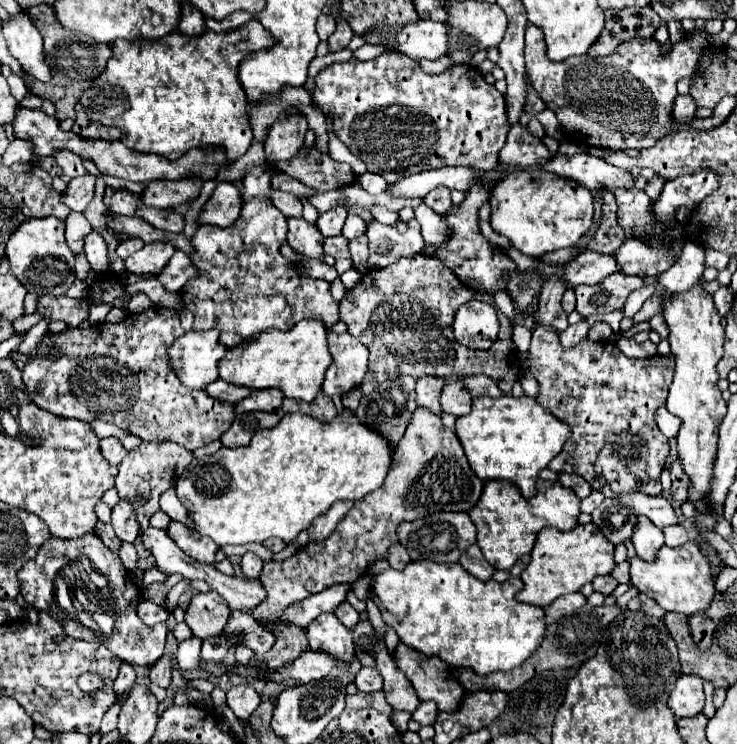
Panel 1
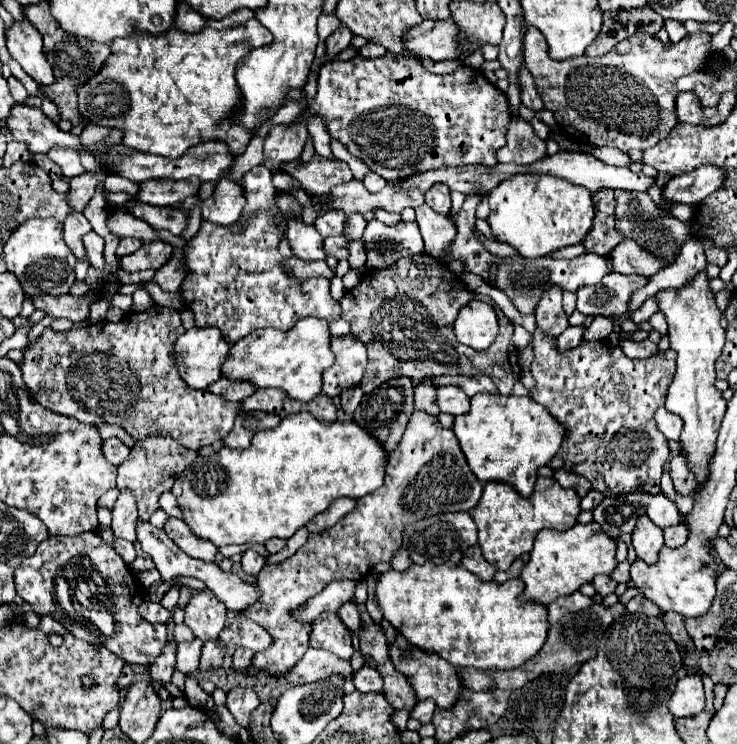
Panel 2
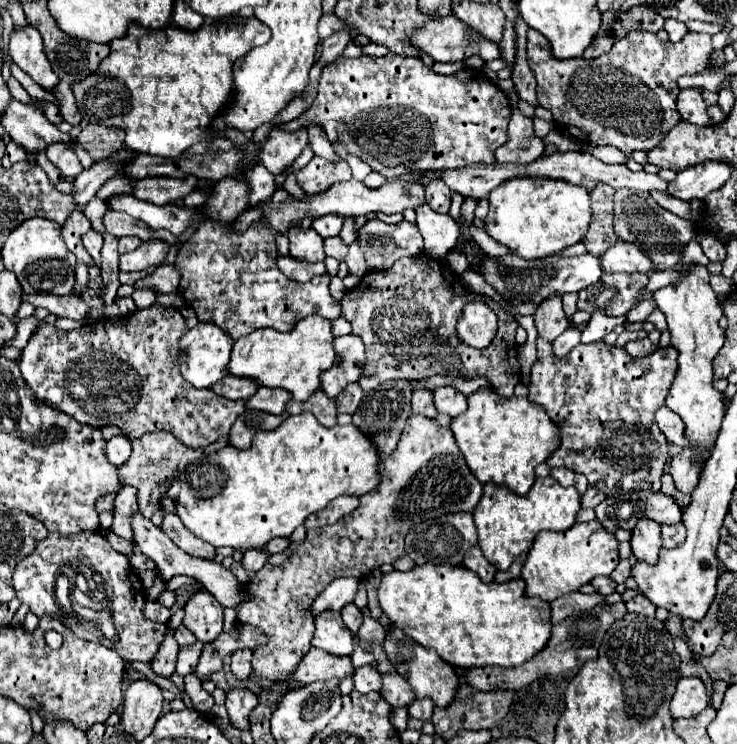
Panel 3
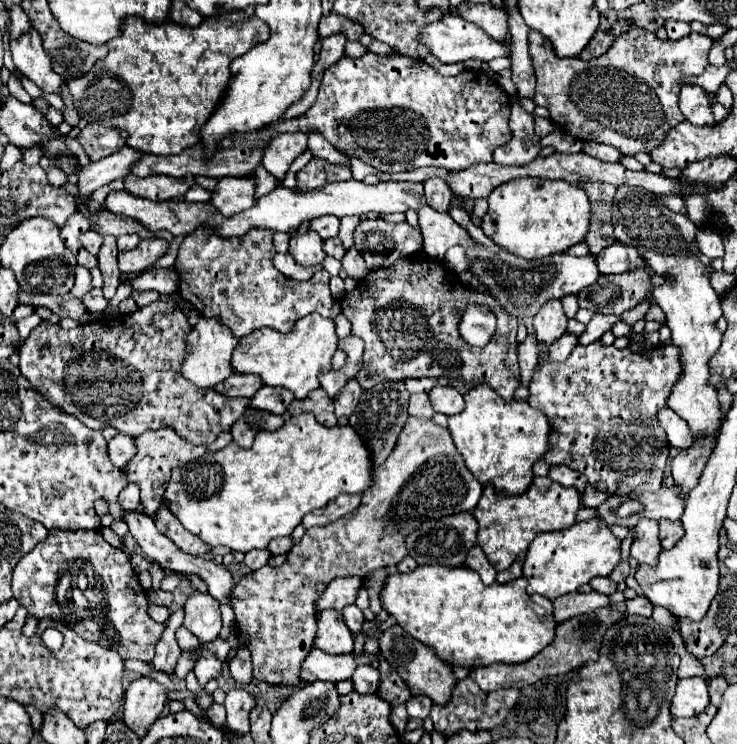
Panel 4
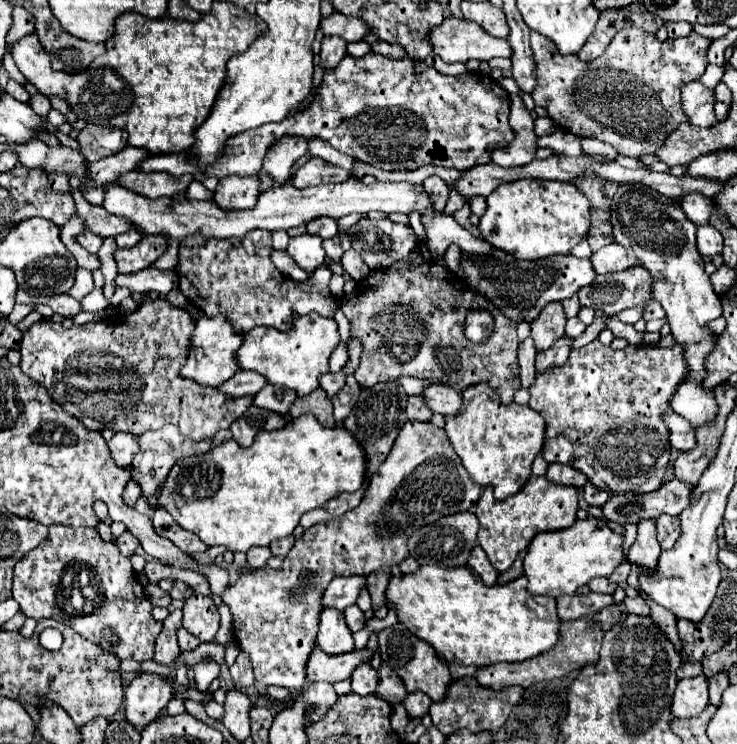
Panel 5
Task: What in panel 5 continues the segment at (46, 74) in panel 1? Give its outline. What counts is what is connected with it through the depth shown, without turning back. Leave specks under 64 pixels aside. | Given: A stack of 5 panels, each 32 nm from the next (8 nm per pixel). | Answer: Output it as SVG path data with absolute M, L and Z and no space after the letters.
M218 2L210 14L202 14L202 20L194 24L172 18L146 20L138 14L120 16L116 36L106 40L106 56L94 60L94 64L78 76L66 76L66 72L54 72L50 68L50 56L46 56L36 32L12 44L12 56L18 70L30 84L34 84L44 96L52 94L64 100L68 98L80 120L122 128L128 132L130 146L146 148L152 154L178 154L196 142L192 134L208 118L214 100L226 82L226 62L232 56L246 52L246 48L250 48L250 44L264 34L266 24L256 14L248 14L244 8L234 8L226 2Z

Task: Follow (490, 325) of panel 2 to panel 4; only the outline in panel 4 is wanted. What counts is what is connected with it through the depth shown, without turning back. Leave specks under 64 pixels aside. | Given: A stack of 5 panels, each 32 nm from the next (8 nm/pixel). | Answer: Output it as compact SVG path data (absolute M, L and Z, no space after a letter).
M470 304L460 320L460 336L478 348L484 348L496 332L496 316L488 306Z

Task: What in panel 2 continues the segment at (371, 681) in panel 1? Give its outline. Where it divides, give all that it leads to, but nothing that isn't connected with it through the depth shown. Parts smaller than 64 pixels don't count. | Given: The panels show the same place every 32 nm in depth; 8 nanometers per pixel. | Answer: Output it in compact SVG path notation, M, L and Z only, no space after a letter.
M362 666L354 674L354 684L358 692L380 692L382 690L382 676L378 674L376 668Z

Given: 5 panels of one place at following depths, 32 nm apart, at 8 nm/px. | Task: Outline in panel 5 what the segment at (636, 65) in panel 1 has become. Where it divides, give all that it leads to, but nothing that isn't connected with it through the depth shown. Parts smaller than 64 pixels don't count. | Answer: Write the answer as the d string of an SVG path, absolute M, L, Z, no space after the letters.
M626 28L614 36L600 58L590 62L582 62L578 56L558 56L554 44L538 32L530 32L530 48L536 62L536 88L532 92L536 106L544 106L550 118L570 134L598 138L612 144L620 154L638 158L642 154L654 154L654 148L660 148L662 140L666 140L666 132L688 122L680 108L680 88L704 74L710 40L692 32L686 38L660 42L654 34L644 32L642 28Z

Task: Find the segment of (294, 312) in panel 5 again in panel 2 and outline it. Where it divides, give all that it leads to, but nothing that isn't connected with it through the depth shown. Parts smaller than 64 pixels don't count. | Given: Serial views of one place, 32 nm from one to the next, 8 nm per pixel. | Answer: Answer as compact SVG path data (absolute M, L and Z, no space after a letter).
M266 166L252 168L244 174L242 188L246 206L240 220L230 228L202 224L190 240L190 248L184 250L190 274L180 294L194 312L196 328L216 326L228 344L236 344L260 328L274 326L278 330L289 330L302 316L318 316L328 322L338 320L340 304L330 296L330 280L298 280L282 266L284 258L278 252L278 244L286 234L286 220L272 200L276 192L272 172Z

